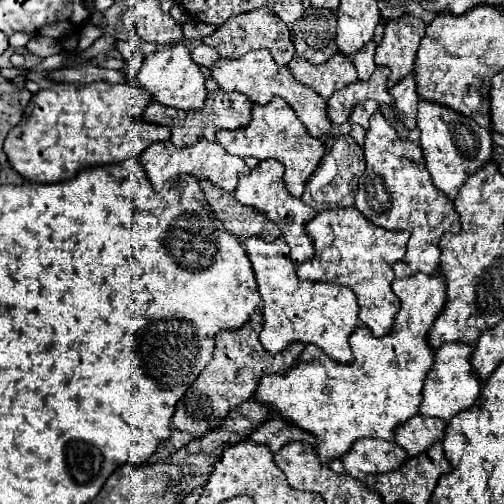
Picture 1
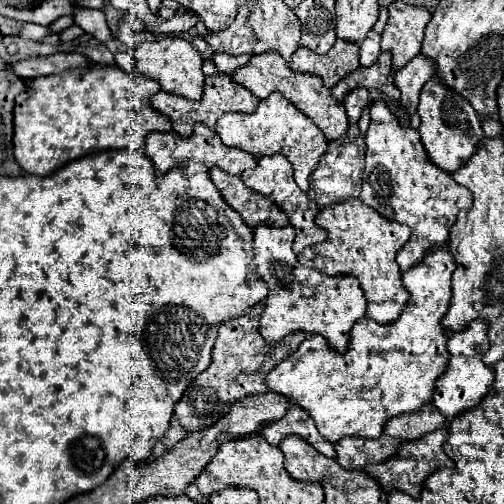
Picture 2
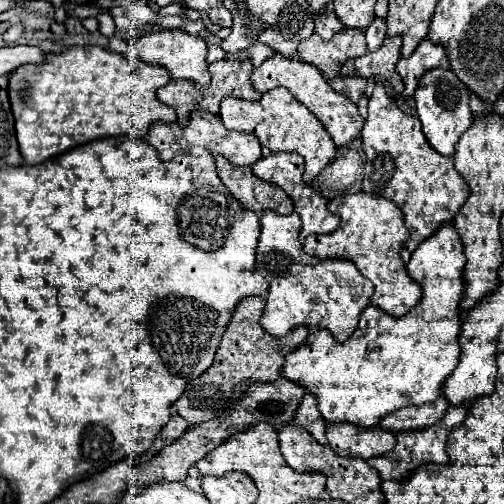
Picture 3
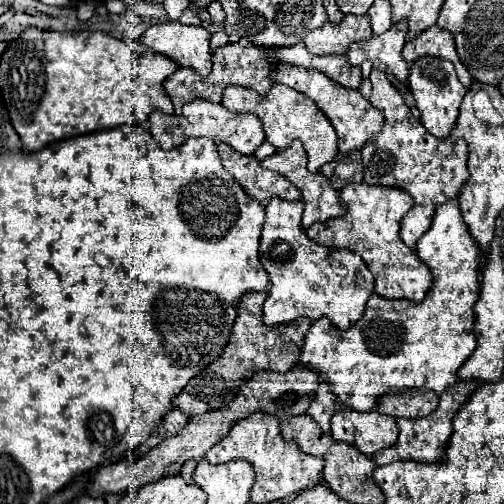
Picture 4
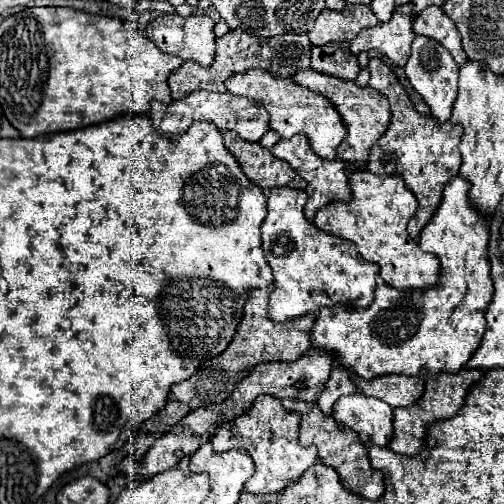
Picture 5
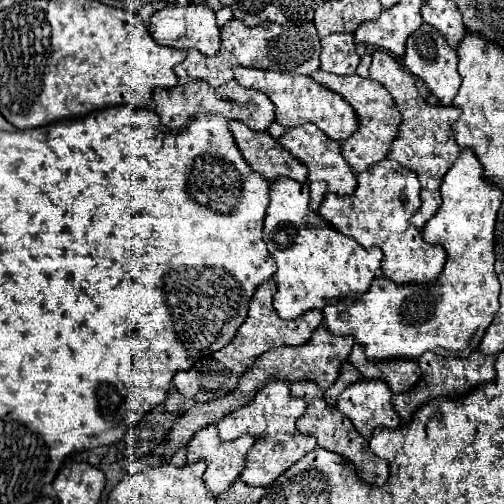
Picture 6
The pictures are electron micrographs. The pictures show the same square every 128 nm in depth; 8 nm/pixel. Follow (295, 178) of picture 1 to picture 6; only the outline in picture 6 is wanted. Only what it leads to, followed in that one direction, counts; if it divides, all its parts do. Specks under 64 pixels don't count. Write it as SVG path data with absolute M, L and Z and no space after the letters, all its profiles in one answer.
M236 66L236 68L232 68L232 72L234 72L234 78L238 80L240 86L260 90L272 100L272 104L276 106L276 122L284 124L286 128L294 128L294 126L312 122L328 138L332 138L336 142L344 142L358 128L358 120L356 120L354 110L348 104L344 104L344 100L336 92L320 86L310 76L292 76L292 74L256 70L256 68L246 68L246 66Z

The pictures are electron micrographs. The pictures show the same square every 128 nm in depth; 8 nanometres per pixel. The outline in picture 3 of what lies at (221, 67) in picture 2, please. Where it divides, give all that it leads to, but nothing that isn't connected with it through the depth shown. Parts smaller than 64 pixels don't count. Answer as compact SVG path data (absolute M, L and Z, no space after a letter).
M252 44L248 48L244 48L242 52L238 52L236 56L228 56L226 54L226 60L250 60L254 66L260 66L266 58L270 58L274 54L272 48L264 46L264 44Z

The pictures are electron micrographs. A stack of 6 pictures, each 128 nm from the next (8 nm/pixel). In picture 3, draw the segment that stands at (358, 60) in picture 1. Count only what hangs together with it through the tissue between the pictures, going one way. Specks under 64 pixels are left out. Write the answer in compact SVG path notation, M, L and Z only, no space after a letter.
M374 20L368 28L366 28L366 42L368 42L368 50L374 52L376 48L380 48L380 44L386 38L386 22L384 20Z

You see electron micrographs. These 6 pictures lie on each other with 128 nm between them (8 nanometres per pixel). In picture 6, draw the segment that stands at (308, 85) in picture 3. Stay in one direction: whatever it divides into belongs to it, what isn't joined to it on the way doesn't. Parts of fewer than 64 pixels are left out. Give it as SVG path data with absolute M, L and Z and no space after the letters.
M318 70L316 74L312 74L312 78L330 88L332 92L340 94L356 112L358 118L358 130L356 134L352 134L346 142L342 142L342 156L344 160L350 164L350 168L358 174L368 170L370 166L374 166L376 162L384 160L390 148L390 142L396 138L396 130L400 124L400 112L392 100L392 94L384 90L384 86L380 86L376 80L370 78L360 78L358 74L352 76L336 76L336 74L328 74L324 70Z

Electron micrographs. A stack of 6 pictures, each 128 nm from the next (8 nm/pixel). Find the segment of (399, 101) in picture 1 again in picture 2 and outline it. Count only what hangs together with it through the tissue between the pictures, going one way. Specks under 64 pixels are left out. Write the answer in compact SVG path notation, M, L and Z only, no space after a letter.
M418 54L416 58L412 58L396 76L394 76L394 84L396 88L402 92L400 104L402 108L412 116L416 112L418 106L418 96L422 86L434 76L434 66L428 58L424 58L422 54Z

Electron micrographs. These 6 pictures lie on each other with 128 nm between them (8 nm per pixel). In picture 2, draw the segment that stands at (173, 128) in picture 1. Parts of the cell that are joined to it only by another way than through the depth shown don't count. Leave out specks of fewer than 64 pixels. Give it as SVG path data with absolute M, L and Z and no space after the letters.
M216 74L216 76L212 76L212 78L206 78L204 96L202 96L202 100L198 100L198 102L190 102L190 100L172 96L172 94L166 94L166 92L162 92L162 90L150 98L150 106L152 106L156 112L168 116L170 122L172 122L172 126L174 126L174 132L176 132L178 136L182 136L182 138L190 138L196 124L204 124L204 126L208 126L208 128L214 128L214 126L216 126L216 120L218 120L222 114L226 114L226 112L252 114L252 112L256 110L258 102L260 102L260 100L258 100L250 90L246 90L244 86L232 82L228 74Z

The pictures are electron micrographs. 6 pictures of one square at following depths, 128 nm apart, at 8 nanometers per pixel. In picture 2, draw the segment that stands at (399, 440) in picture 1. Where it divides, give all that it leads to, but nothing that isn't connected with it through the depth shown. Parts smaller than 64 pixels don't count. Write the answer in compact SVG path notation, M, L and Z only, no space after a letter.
M426 404L424 408L420 408L420 412L402 414L402 416L392 418L386 424L384 434L392 436L392 438L398 438L402 442L420 440L420 436L424 436L428 432L434 432L434 430L442 428L444 424L446 424L446 418L432 404Z

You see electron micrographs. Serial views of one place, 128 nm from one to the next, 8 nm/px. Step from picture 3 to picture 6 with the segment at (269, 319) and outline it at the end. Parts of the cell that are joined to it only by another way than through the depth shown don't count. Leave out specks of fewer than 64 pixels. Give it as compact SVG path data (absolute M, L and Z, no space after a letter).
M280 178L270 184L270 206L264 218L264 242L278 266L274 274L274 280L278 284L278 290L274 294L274 308L278 316L284 320L300 318L304 312L312 308L322 310L324 304L338 298L362 296L370 288L372 280L378 276L378 268L382 260L380 248L372 248L370 252L364 250L356 240L336 232L316 212L312 212L308 184L298 184L292 178Z

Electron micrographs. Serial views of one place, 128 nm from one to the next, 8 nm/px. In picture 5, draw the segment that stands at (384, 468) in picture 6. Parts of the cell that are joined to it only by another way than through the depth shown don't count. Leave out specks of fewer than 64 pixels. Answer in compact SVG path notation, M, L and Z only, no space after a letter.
M282 400L282 406L286 408L286 412L300 414L300 418L302 418L300 420L300 444L302 446L314 444L318 448L320 460L338 472L340 482L346 486L346 490L350 490L358 496L370 498L370 500L378 500L384 494L384 476L382 476L382 472L378 472L370 466L368 450L358 440L356 432L348 432L348 428L342 428L340 424L336 424L336 420L326 418L316 404L298 402L298 400Z

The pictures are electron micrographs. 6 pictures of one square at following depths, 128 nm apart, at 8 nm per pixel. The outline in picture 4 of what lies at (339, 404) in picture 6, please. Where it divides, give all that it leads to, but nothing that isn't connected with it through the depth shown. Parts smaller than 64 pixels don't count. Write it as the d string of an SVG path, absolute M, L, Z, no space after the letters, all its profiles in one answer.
M338 410L332 416L332 438L356 446L366 456L372 456L374 452L378 452L382 448L390 448L392 444L396 444L396 436L398 436L396 420L392 416L384 416L384 414L376 412L376 410L364 412L364 414L348 412L348 410Z

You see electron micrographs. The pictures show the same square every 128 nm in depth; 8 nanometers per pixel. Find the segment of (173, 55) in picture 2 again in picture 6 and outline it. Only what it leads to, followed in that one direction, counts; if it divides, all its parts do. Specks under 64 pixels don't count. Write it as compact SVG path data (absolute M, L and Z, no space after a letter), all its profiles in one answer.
M188 4L188 6L166 6L150 18L148 24L150 36L160 44L168 48L178 48L178 50L190 50L196 48L204 56L216 56L220 48L220 28L216 24L214 12L206 4Z

